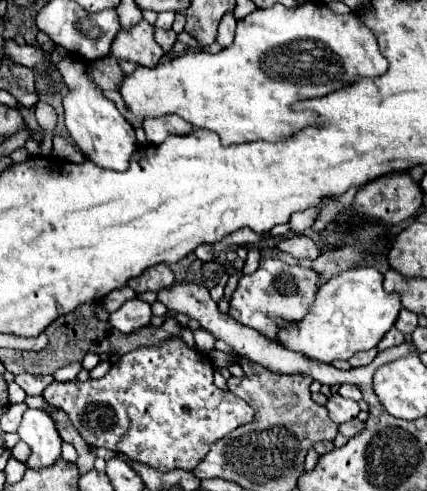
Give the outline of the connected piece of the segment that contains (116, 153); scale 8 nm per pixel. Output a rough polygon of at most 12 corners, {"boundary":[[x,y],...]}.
{"boundary":[[82,60],[58,62],[66,128],[94,164],[128,168],[130,122]]}

